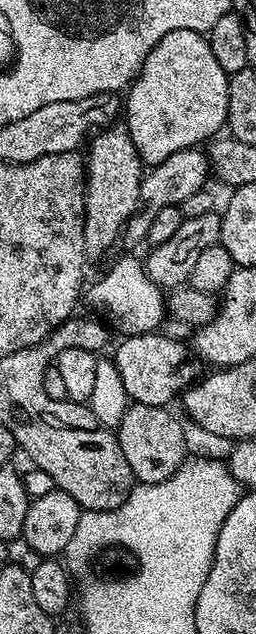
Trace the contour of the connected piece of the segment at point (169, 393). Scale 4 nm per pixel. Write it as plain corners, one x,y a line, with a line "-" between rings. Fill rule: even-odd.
162,334
127,335
118,348
113,348
112,358
120,371
120,381
124,381
124,389
135,403
166,407
199,378
199,360
192,357
188,347
186,352
184,344

